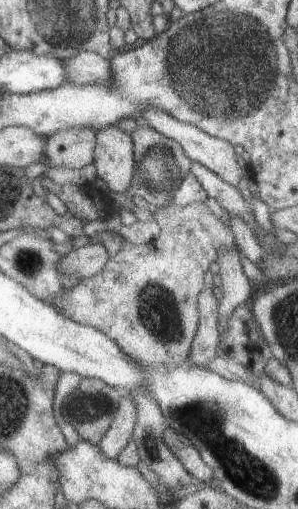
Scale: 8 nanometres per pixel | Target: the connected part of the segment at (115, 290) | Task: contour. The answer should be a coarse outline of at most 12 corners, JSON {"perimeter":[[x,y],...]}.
{"perimeter":[[152,214],[96,275],[43,302],[144,366],[187,360],[228,227]]}

